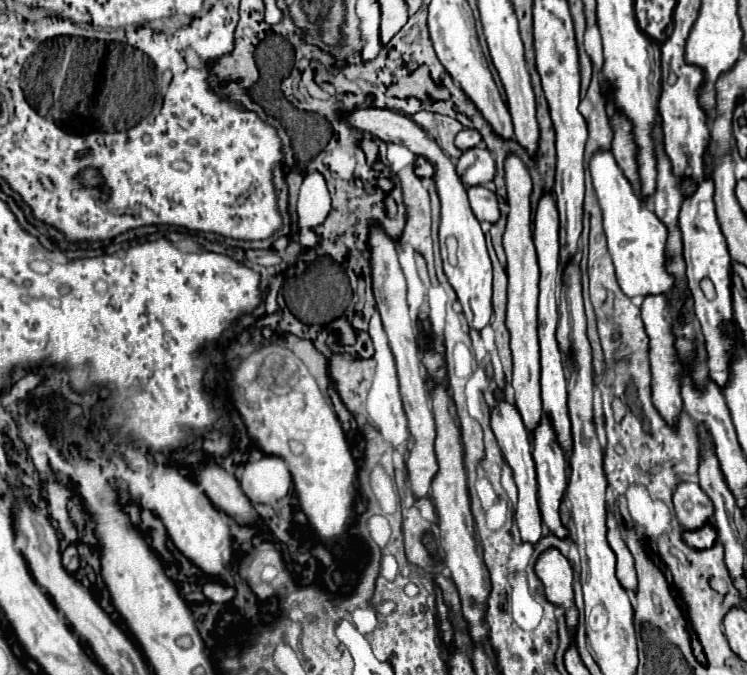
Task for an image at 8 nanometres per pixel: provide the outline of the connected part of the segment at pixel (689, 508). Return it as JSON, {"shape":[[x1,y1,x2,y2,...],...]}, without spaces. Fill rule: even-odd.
{"shape":[[680,482,674,490,674,510,684,530,698,530,714,516,714,504,696,482]]}

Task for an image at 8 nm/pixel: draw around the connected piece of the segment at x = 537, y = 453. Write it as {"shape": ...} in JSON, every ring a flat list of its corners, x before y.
{"shape":[[546,414,540,418,538,426,532,432,532,456,534,456,534,462,536,462,536,474,538,474,538,494,540,494,542,520,550,528,550,532,554,532,556,536,564,538,568,534,568,530,560,522,558,506,560,506,560,500,562,500,566,484,568,484,568,474,566,474,566,466,568,464,566,464,566,454,564,454,562,446,558,444,552,420]]}

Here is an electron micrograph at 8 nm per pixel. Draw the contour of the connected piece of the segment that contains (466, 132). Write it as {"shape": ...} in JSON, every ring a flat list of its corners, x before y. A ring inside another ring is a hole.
{"shape":[[464,128,464,130,458,132,458,136,456,136,456,146,458,146,460,150,474,148,474,146,478,146,480,142,482,142,482,136,480,136,478,130,474,130,474,128]]}

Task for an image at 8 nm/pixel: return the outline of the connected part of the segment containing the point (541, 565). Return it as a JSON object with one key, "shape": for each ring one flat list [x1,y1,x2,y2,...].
{"shape":[[548,548,538,556,534,572,544,584,546,600,564,610,568,632,574,634,578,626,578,608,574,604,574,570,570,560,558,548]]}

